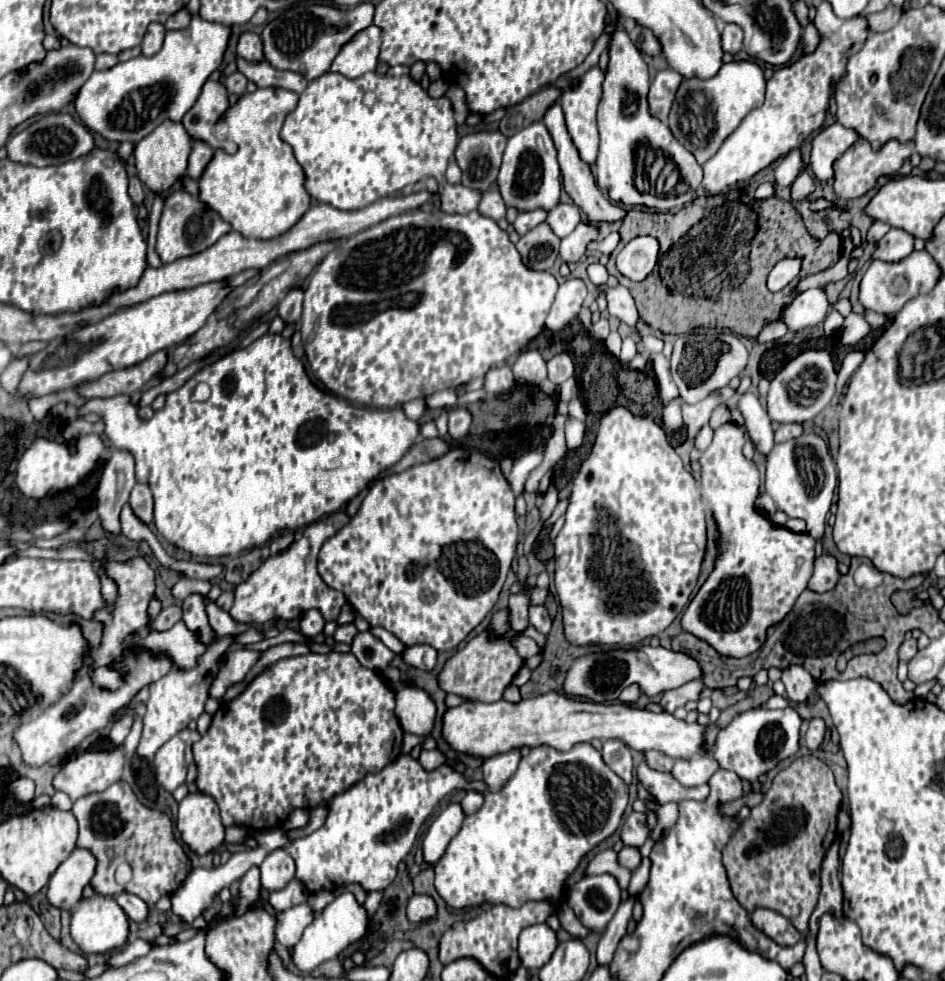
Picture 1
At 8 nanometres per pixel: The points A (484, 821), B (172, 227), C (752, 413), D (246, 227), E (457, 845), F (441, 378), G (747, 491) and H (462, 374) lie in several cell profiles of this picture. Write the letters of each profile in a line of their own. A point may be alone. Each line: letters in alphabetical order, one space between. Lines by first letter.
A E
B
C
D
F H
G

